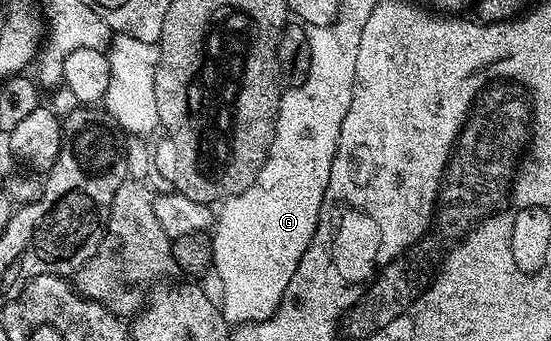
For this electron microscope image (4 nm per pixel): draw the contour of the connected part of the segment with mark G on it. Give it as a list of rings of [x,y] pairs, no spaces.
[[[339,20],[333,28],[311,26],[307,30],[307,39],[311,49],[309,72],[302,82],[282,91],[275,139],[261,172],[252,186],[226,199],[218,207],[220,210],[217,210],[211,240],[211,264],[213,275],[219,281],[218,305],[224,318],[232,323],[235,321],[235,324],[263,322],[271,318],[285,294],[285,288],[289,288],[289,280],[293,280],[293,272],[297,272],[297,264],[309,248],[319,223],[325,188],[329,184],[329,168],[333,164],[337,140],[341,136],[341,120],[345,120],[345,112],[349,112],[357,68],[358,29],[352,26],[351,30],[349,23]]]

